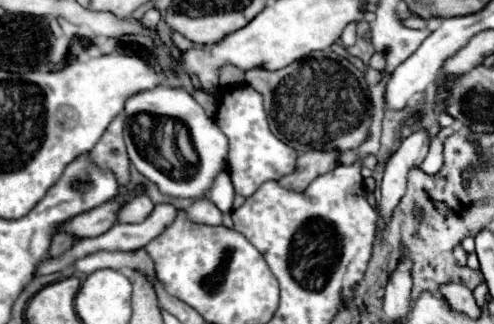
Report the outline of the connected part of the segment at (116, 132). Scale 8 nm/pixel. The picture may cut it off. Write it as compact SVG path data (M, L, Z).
M120 113L104 131L96 147L88 153L90 161L94 161L100 169L108 169L114 173L118 185L130 183L130 159L124 147L124 121L126 115Z

